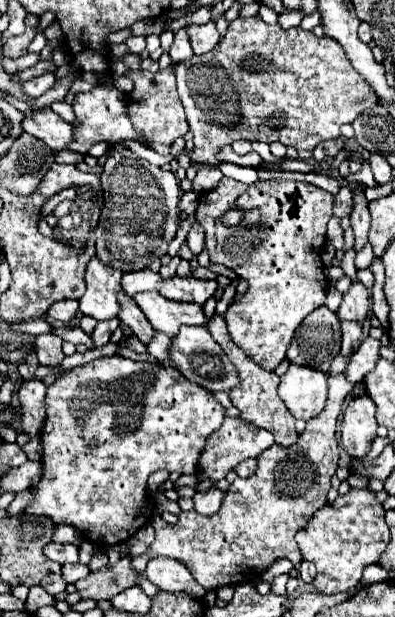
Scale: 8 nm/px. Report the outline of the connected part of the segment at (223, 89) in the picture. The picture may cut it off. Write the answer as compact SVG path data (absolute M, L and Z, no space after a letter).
M248 17L248 19L236 19L230 23L228 33L224 39L220 39L220 43L216 45L214 51L206 53L206 55L194 55L188 61L176 63L174 65L174 73L176 73L176 81L178 81L178 91L180 91L180 99L182 105L186 109L188 115L188 125L190 131L194 133L194 167L196 169L214 169L216 163L220 163L216 159L216 149L222 145L232 145L238 139L246 139L246 141L262 141L262 143L274 143L280 141L284 145L292 145L298 151L300 149L314 149L318 143L328 141L328 139L336 139L340 137L340 125L344 123L352 123L360 113L368 111L372 105L378 103L376 93L370 89L370 85L366 85L366 81L356 73L356 69L350 65L350 59L346 57L342 45L338 45L334 39L330 37L316 37L312 31L302 31L300 27L292 27L292 29L282 29L278 23L276 25L268 25L264 23L260 17Z

